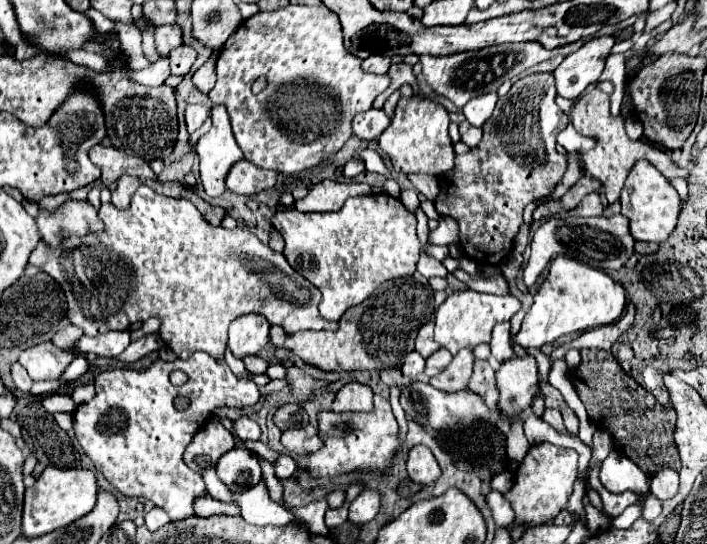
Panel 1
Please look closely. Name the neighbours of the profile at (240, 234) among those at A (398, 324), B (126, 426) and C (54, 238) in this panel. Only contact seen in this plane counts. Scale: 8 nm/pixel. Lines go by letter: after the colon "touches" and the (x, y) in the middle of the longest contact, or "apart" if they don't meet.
A: touches (304, 329)
B: touches (203, 351)
C: touches (76, 233)

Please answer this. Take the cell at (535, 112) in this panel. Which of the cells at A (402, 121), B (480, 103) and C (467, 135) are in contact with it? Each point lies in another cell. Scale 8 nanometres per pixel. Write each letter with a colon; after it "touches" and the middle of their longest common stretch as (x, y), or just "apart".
A: touches (451, 168)
B: touches (492, 112)
C: touches (480, 139)

